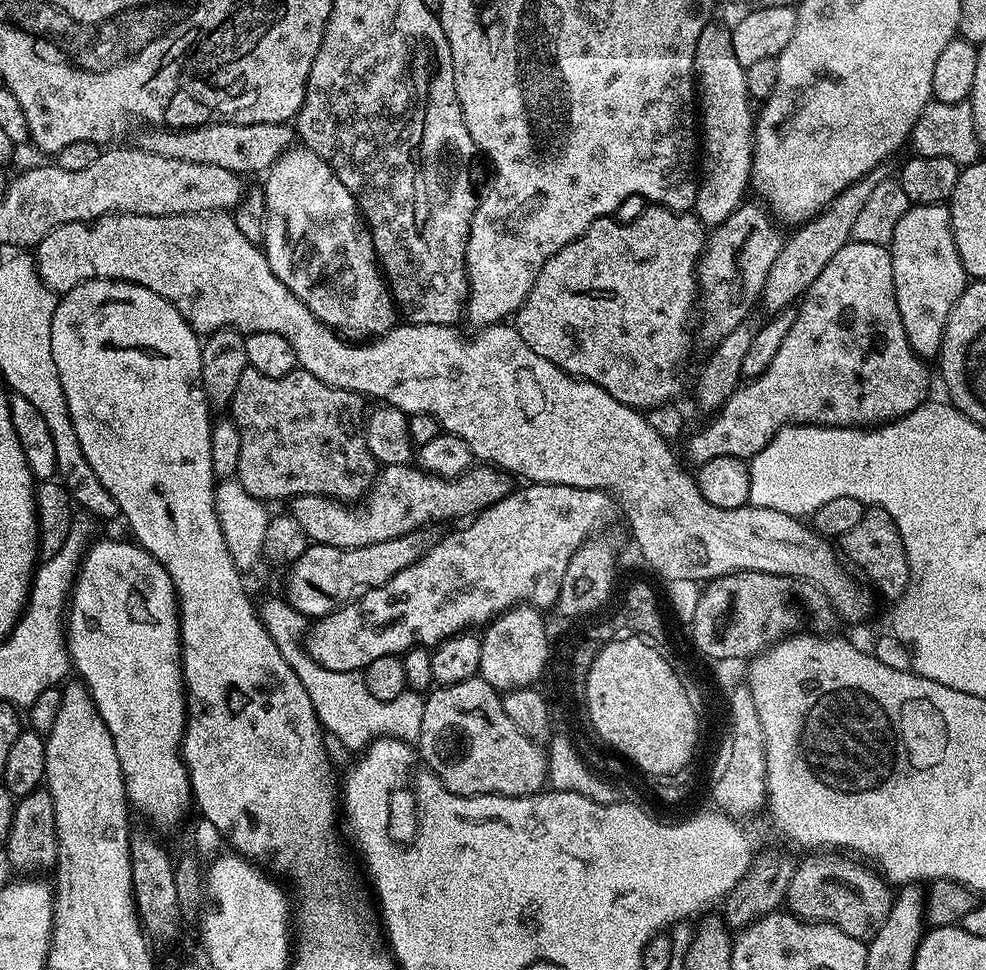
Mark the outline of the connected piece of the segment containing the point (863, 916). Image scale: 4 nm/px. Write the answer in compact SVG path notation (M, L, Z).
M820 850L807 856L810 857L796 864L796 872L790 878L787 911L801 920L832 924L850 934L850 938L865 942L875 938L878 930L882 930L882 922L886 922L890 914L894 899L893 889L884 877L871 867L861 866L855 859L845 858L832 850Z

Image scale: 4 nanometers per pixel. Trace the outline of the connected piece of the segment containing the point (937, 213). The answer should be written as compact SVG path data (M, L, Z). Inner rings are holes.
M947 203L911 205L908 212L902 214L902 218L898 218L898 226L894 226L890 251L898 314L902 314L902 326L906 326L906 336L910 346L921 358L939 357L946 322L950 318L950 310L954 310L958 298L970 283L970 277L965 272L962 258L958 254L958 246L954 242L952 213L949 205Z

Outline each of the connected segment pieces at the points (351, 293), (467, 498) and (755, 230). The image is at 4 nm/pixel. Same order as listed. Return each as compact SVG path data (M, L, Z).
M293 146L274 161L263 180L266 234L262 251L270 262L270 270L329 328L341 333L361 332L364 338L375 338L390 331L397 323L398 309L376 259L372 234L360 215L356 199L342 186L332 167L310 149Z
M385 464L377 471L376 481L373 482L368 493L355 506L343 500L331 500L328 496L298 496L291 501L290 514L298 518L298 524L302 526L302 530L308 535L311 543L339 548L361 548L378 542L386 542L390 538L398 538L416 528L435 525L437 523L435 520L461 519L460 521L463 521L489 508L491 504L497 504L513 491L513 477L491 466L473 466L460 476L441 478L412 464L399 464L398 466Z
M741 204L730 218L707 233L704 254L698 265L698 288L702 293L702 308L704 304L704 325L700 328L700 336L708 346L717 345L754 312L756 299L759 301L764 295L770 266L774 266L784 246L785 237L780 236L775 228L777 225L769 209L761 204Z

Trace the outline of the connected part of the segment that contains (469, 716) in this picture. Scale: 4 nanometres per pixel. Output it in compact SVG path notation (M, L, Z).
M479 674L466 682L433 687L424 696L418 751L422 763L455 796L532 796L548 784L547 751L506 718L501 693Z

